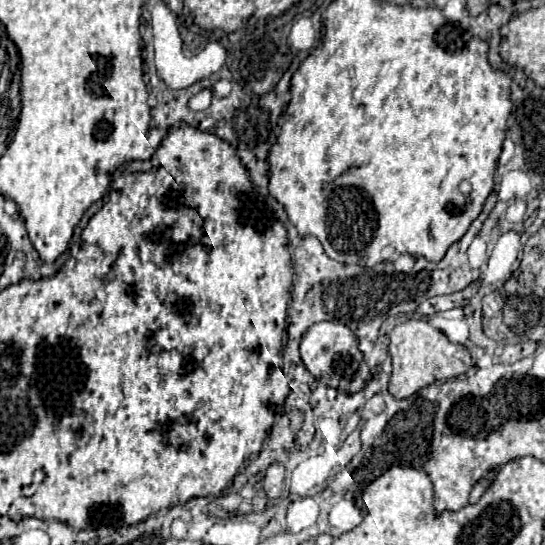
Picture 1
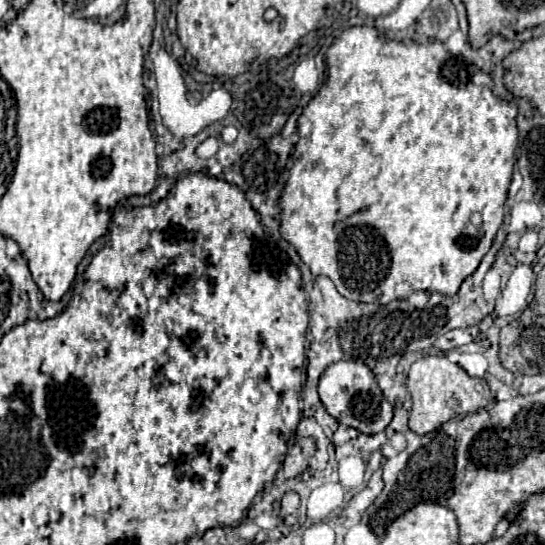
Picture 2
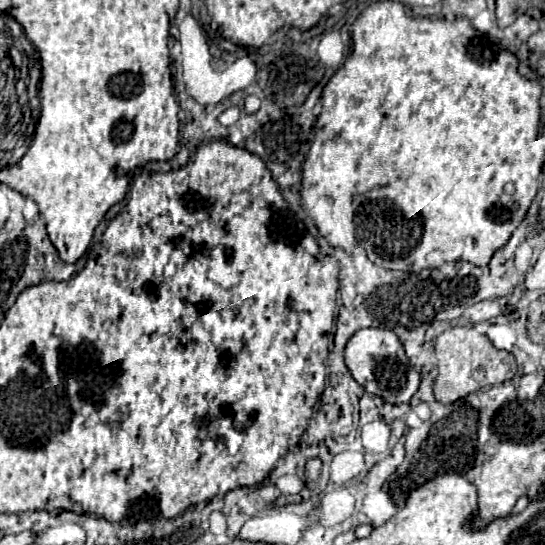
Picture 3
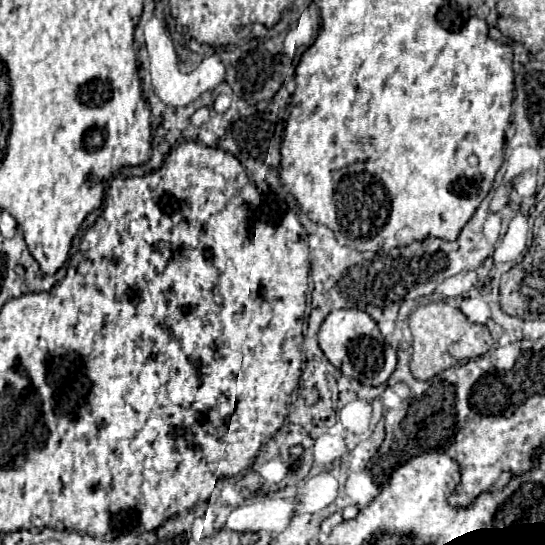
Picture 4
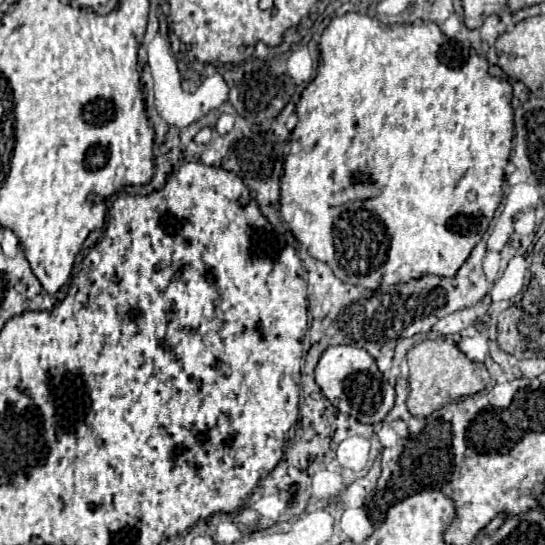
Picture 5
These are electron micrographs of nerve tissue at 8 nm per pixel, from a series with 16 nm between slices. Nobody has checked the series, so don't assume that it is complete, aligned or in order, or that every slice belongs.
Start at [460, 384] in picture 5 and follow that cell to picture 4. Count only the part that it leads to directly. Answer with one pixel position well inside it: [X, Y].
[442, 336]

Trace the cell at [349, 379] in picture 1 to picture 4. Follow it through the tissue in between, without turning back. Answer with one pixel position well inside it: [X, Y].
[350, 340]

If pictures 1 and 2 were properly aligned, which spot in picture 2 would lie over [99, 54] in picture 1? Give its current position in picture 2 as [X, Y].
[104, 106]

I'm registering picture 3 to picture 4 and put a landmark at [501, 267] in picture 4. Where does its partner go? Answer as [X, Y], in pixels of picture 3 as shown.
[530, 295]

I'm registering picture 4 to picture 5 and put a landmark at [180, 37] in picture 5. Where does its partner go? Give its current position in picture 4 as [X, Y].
[177, 17]

